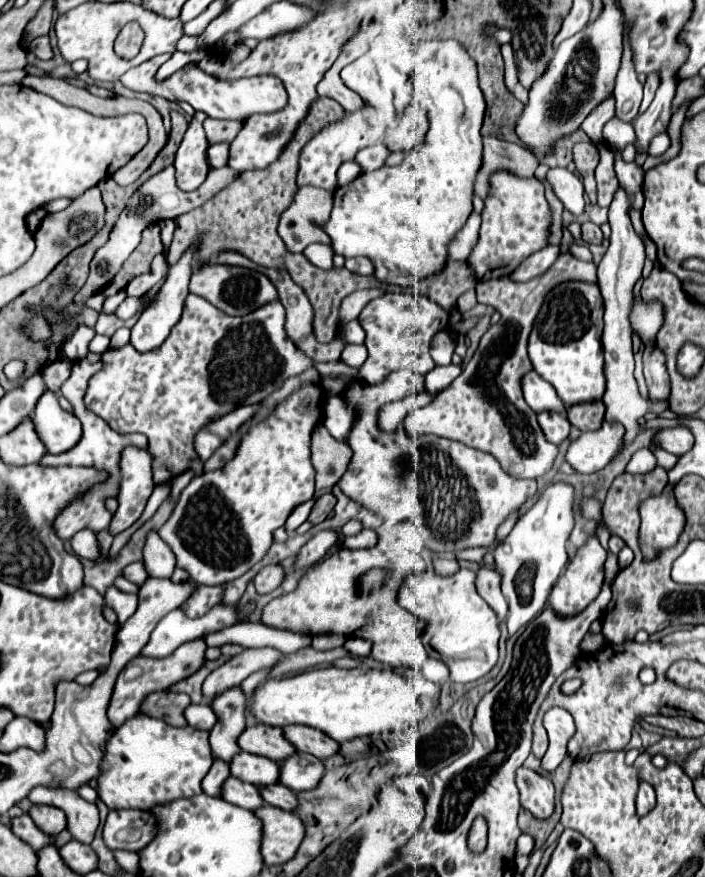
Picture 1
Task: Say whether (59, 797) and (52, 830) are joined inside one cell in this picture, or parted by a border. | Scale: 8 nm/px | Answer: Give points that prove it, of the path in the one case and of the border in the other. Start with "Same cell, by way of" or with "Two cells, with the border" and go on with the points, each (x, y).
Two cells, with the border (34, 805), (46, 804), (49, 806), (55, 806), (55, 808), (60, 808), (65, 813), (67, 819), (66, 829)

